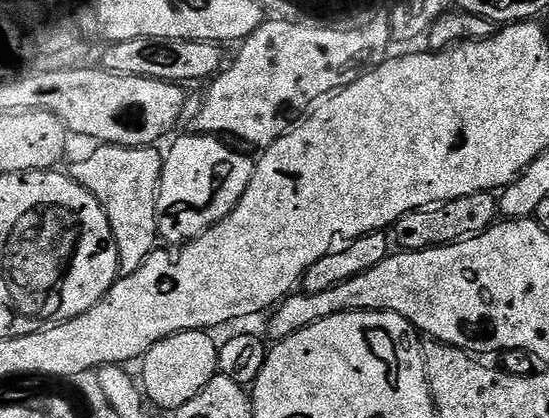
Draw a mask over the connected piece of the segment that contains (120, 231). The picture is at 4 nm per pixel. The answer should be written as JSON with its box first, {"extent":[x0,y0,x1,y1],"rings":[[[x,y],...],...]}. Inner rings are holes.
{"extent":[67,145,162,275],"rings":[[[98,145],[97,150],[81,158],[67,170],[103,208],[115,236],[119,252],[119,271],[122,275],[135,271],[158,249],[157,232],[157,189],[161,186],[162,151],[153,146],[110,146]]]}

